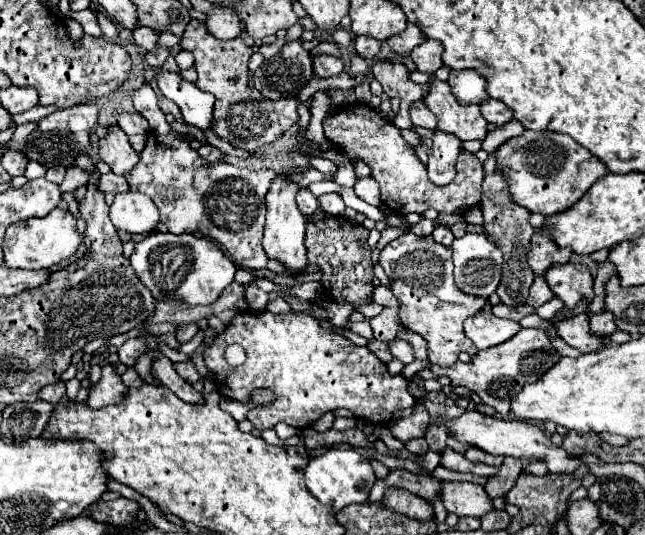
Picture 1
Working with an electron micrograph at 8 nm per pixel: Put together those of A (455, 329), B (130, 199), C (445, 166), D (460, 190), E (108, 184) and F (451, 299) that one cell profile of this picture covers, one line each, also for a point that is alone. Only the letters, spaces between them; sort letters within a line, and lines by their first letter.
A F
B
C
D
E

